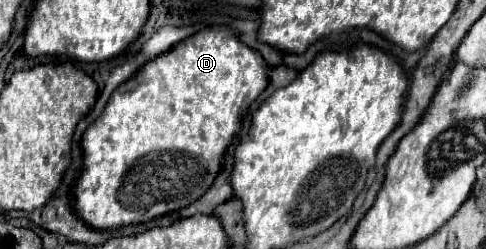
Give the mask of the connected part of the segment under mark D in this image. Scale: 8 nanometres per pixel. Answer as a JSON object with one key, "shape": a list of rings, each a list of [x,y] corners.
{"shape":[[[213,25],[213,27],[205,27],[201,31],[197,31],[195,35],[179,41],[177,45],[173,45],[167,53],[155,57],[153,61],[149,61],[137,75],[135,79],[129,79],[125,81],[123,85],[119,85],[105,111],[101,113],[101,117],[87,127],[87,131],[83,133],[83,175],[79,177],[77,185],[73,187],[73,195],[75,195],[75,213],[77,217],[85,219],[87,225],[93,225],[95,229],[119,229],[119,227],[125,227],[125,225],[131,225],[131,223],[145,223],[145,221],[151,221],[155,217],[161,217],[161,215],[167,215],[167,213],[173,213],[173,211],[179,211],[183,207],[187,207],[189,203],[197,201],[199,197],[205,195],[205,191],[215,183],[217,175],[221,173],[223,169],[223,157],[225,157],[225,151],[227,147],[231,145],[233,137],[239,133],[241,129],[241,119],[245,115],[245,111],[249,109],[249,105],[265,91],[265,87],[269,85],[269,65],[265,63],[265,59],[261,57],[259,51],[247,47],[239,35],[229,29],[229,27],[223,27],[223,25]]]}

